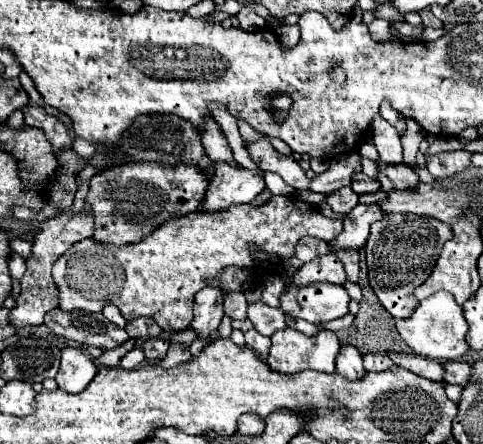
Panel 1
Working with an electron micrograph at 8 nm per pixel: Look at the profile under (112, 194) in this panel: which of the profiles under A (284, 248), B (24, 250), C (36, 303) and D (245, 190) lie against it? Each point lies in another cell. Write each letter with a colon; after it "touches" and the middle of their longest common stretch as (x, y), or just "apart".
A: touches (145, 236)
B: apart
C: touches (93, 219)
D: touches (203, 194)

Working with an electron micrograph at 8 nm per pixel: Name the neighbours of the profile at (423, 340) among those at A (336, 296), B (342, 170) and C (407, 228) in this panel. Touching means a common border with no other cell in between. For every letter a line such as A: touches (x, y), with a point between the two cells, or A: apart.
A: apart
B: apart
C: touches (410, 315)

